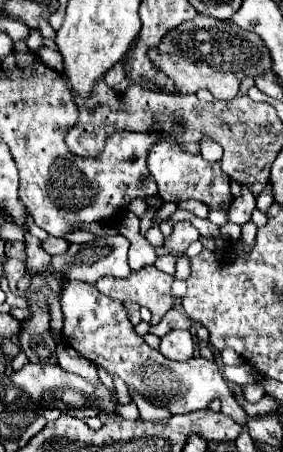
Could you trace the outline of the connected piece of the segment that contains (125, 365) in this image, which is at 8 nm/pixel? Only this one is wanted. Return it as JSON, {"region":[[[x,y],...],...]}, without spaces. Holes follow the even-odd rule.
{"region":[[[78,279],[60,281],[60,305],[64,313],[62,335],[70,347],[74,347],[82,357],[96,363],[110,377],[120,377],[128,389],[144,395],[152,405],[168,409],[172,415],[205,409],[214,399],[222,401],[222,413],[230,415],[236,423],[244,425],[246,413],[236,403],[228,389],[226,379],[218,371],[214,361],[204,357],[190,361],[166,359],[158,349],[152,349],[134,329],[124,309],[124,303],[102,295],[92,283],[82,283]],[[166,371],[170,377],[166,379]],[[170,381],[170,385],[166,385]]]}

